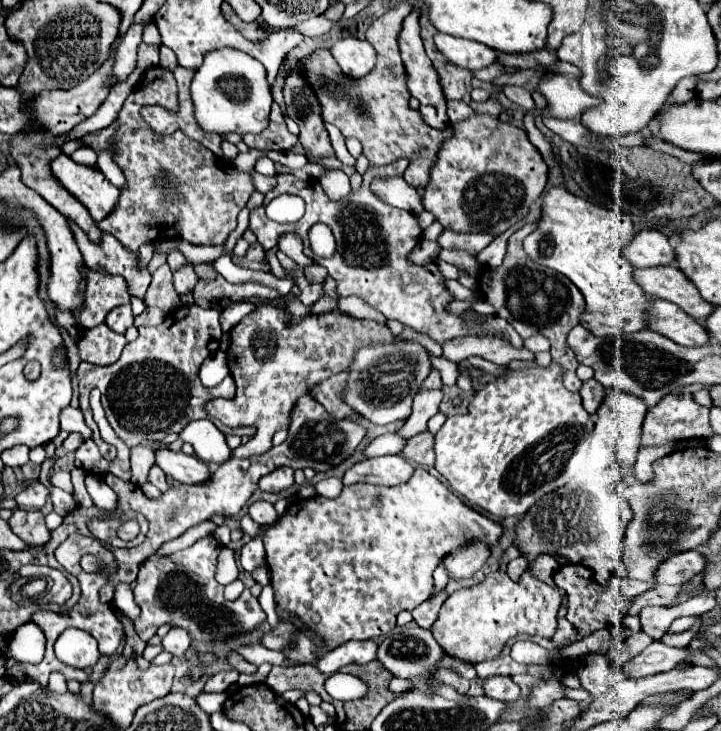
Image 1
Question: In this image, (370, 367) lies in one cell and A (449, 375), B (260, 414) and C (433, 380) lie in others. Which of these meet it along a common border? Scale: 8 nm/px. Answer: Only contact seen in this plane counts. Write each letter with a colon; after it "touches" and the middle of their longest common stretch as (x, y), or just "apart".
A: touches (429, 360)
B: touches (366, 346)
C: touches (424, 378)

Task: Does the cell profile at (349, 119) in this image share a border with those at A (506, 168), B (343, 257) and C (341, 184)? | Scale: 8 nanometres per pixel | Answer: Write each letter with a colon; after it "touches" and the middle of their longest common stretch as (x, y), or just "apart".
A: touches (437, 154)
B: touches (396, 160)
C: apart

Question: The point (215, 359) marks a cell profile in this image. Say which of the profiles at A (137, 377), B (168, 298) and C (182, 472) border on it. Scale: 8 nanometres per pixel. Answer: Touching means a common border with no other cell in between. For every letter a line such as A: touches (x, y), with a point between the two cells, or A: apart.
A: touches (204, 384)
B: apart
C: apart

